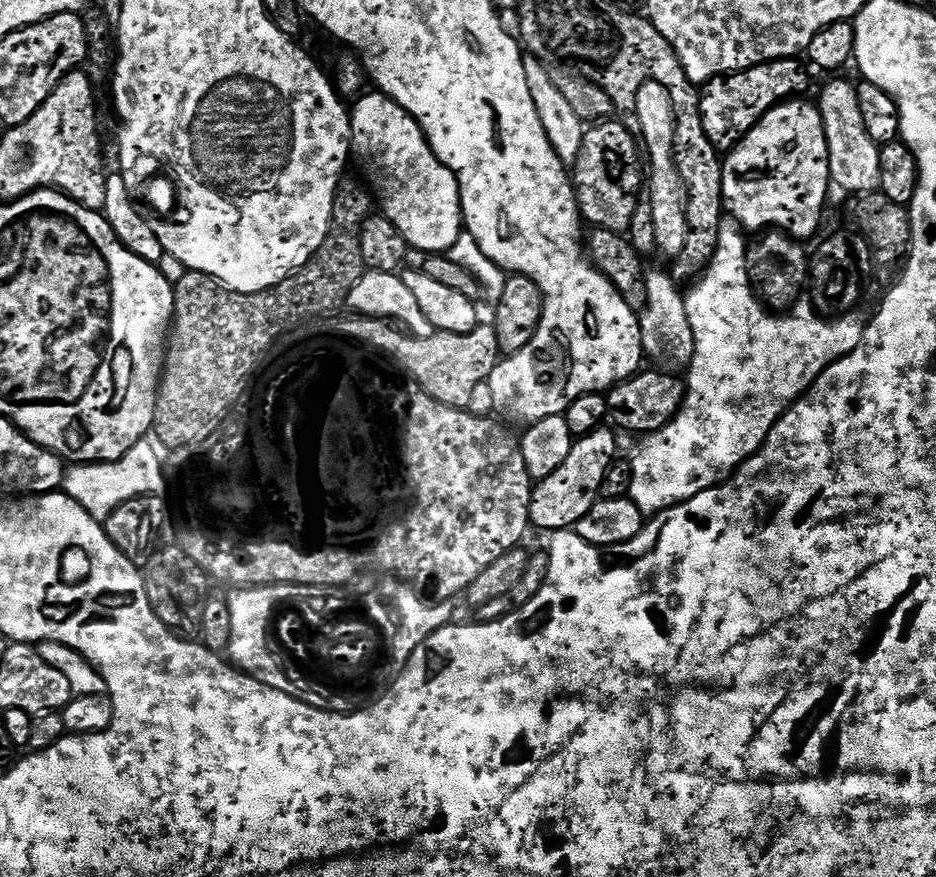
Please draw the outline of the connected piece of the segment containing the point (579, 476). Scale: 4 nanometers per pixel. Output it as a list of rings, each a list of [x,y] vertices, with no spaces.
[[[601,426],[579,437],[566,460],[548,477],[535,481],[530,502],[530,524],[533,529],[548,528],[549,533],[558,532],[561,528],[575,529],[576,523],[589,512],[590,506],[601,499],[604,479],[616,456],[615,435],[617,433],[611,427]]]

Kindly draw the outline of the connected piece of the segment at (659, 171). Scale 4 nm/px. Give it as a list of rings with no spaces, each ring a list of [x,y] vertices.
[[[648,80],[638,90],[634,101],[635,108],[636,120],[640,123],[638,136],[642,141],[647,163],[648,160],[652,163],[650,183],[646,188],[646,199],[652,203],[652,225],[656,235],[656,248],[664,251],[669,258],[675,258],[682,254],[688,237],[688,191],[684,185],[684,179],[680,177],[680,172],[676,168],[674,102],[670,102],[670,94],[666,90],[666,86]]]

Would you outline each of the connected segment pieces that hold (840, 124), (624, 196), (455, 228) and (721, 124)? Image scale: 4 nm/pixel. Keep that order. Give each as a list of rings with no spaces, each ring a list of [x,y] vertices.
[[[832,80],[820,92],[818,107],[824,119],[826,142],[830,150],[830,174],[835,187],[845,188],[851,194],[880,191],[880,145],[866,134],[866,126],[862,122],[862,110],[858,107],[856,84],[848,80]]]
[[[616,118],[606,120],[603,124],[591,125],[585,131],[582,150],[578,150],[570,175],[576,189],[576,201],[580,203],[581,217],[593,229],[605,228],[606,231],[624,234],[631,229],[634,210],[641,202],[646,172],[640,169],[642,148],[633,129],[631,132],[618,121]]]
[[[370,92],[361,95],[350,108],[351,155],[355,163],[356,160],[360,163],[363,179],[370,185],[379,211],[394,222],[409,249],[446,254],[454,242],[458,242],[462,231],[460,187],[456,176],[436,157],[424,131],[409,112],[383,92]]]
[[[800,58],[786,60],[770,60],[741,72],[729,72],[727,76],[715,76],[703,85],[700,93],[700,113],[702,114],[702,130],[706,130],[706,138],[715,146],[717,152],[727,154],[736,147],[745,134],[767,114],[775,104],[781,103],[797,94],[804,94],[808,88],[808,72],[804,69],[805,61]]]

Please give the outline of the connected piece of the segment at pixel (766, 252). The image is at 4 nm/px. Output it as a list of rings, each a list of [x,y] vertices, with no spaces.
[[[765,230],[751,241],[746,250],[746,270],[750,286],[756,292],[760,303],[776,314],[783,314],[793,308],[805,295],[808,286],[810,252],[801,241],[787,232]]]

